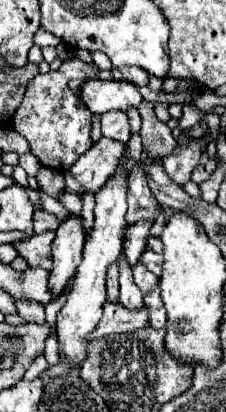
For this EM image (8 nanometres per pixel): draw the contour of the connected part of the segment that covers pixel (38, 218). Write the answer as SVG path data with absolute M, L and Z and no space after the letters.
M36 209L34 211L34 233L42 233L42 231L54 231L58 227L58 219L44 211L44 209Z

